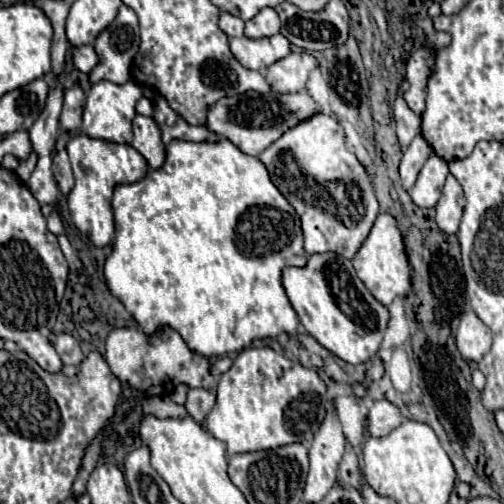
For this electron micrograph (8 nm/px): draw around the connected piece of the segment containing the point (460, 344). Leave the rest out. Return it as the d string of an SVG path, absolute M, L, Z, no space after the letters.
M467 311L461 315L461 323L457 329L457 349L467 361L481 361L481 357L491 347L489 327L475 315L475 311Z

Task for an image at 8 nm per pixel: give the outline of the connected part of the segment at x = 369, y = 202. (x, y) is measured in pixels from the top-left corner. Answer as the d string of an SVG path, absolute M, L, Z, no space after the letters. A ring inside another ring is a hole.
M315 113L309 119L299 121L295 127L285 131L275 143L271 143L259 157L271 181L281 189L281 193L291 201L301 217L301 227L305 233L305 251L315 253L337 253L341 257L353 259L363 241L367 239L377 215L379 201L373 191L373 183L353 151L345 145L345 131L337 117ZM331 183L343 183L347 187L347 217L337 217L327 213L323 207L331 199Z

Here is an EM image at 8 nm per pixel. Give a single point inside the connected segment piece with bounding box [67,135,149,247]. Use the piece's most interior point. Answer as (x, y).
(99, 166)

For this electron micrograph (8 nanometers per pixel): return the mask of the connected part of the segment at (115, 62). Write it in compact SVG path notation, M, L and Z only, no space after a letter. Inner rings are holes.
M121 5L117 19L95 39L95 53L99 57L99 63L89 71L89 81L111 81L117 85L125 85L131 79L129 67L139 51L139 41L137 15L127 5Z

